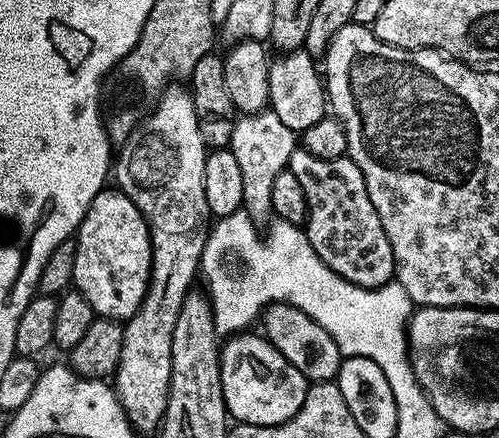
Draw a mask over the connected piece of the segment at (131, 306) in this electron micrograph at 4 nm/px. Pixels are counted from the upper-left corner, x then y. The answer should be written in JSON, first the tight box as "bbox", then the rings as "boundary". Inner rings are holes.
{"bbox":[72,187,152,323],"boundary":[[[105,187],[100,190],[100,194],[92,200],[88,213],[80,222],[80,228],[75,234],[74,240],[76,242],[76,254],[74,255],[74,275],[72,276],[72,285],[75,292],[80,293],[85,299],[86,303],[90,303],[93,314],[96,317],[108,317],[111,321],[119,321],[121,323],[127,322],[129,317],[134,316],[138,311],[138,307],[142,303],[142,299],[148,290],[148,280],[152,274],[152,240],[148,234],[148,224],[144,216],[138,211],[138,207],[134,207],[134,203],[127,197],[126,194],[120,192],[116,187]]]}

